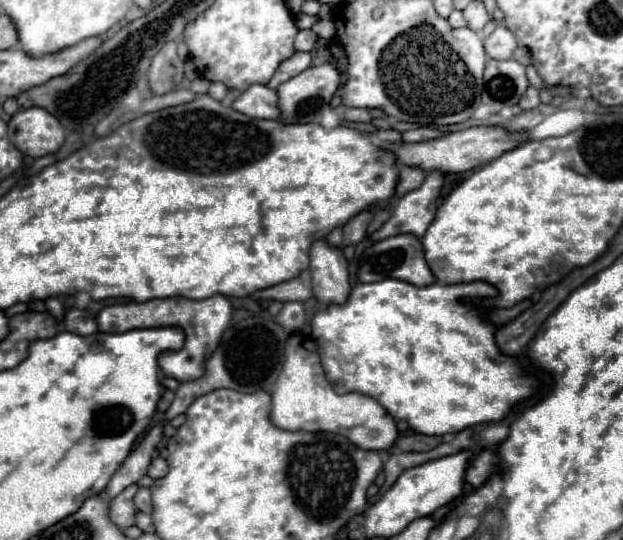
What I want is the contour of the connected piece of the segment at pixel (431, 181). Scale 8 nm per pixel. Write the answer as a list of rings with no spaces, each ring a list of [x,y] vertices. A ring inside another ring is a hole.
[[[440,170],[428,172],[420,188],[404,194],[396,202],[390,220],[378,232],[374,232],[370,240],[382,240],[406,232],[422,238],[422,234],[428,230],[438,210],[438,198],[444,188],[444,178],[446,174],[442,174]]]

